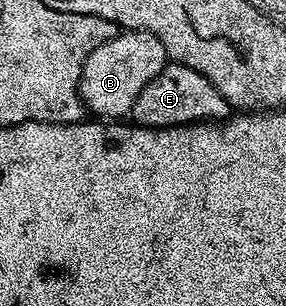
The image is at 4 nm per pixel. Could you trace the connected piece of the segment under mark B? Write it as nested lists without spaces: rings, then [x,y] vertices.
[[[122,31],[117,37],[96,47],[84,63],[84,71],[78,84],[78,93],[82,96],[83,106],[90,109],[98,119],[122,119],[129,114],[136,95],[148,87],[156,75],[168,63],[166,48],[156,35],[145,31]]]

